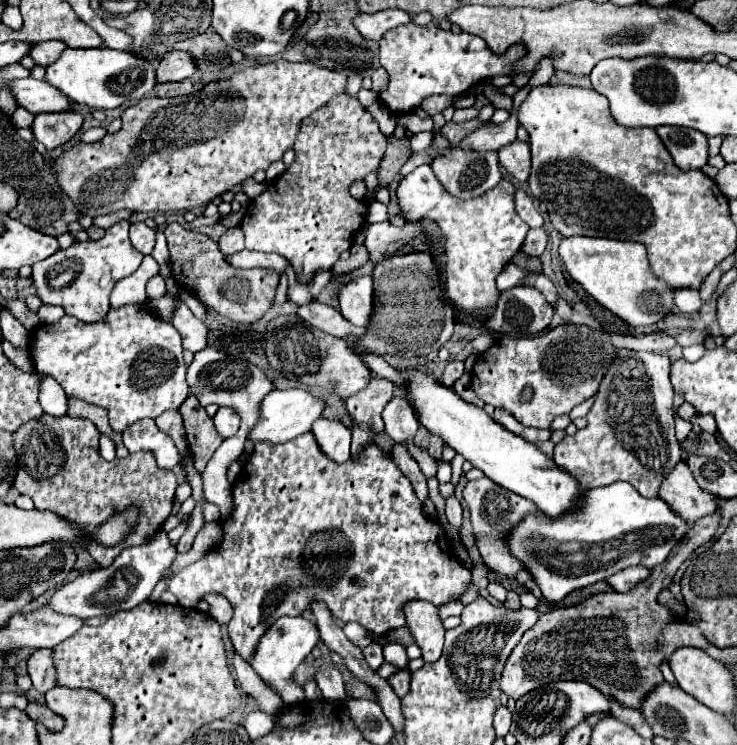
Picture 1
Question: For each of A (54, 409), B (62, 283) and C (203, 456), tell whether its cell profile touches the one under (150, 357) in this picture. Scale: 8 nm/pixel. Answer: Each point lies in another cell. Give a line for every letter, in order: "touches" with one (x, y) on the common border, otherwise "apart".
A: touches (56, 381)
B: touches (91, 321)
C: touches (183, 401)

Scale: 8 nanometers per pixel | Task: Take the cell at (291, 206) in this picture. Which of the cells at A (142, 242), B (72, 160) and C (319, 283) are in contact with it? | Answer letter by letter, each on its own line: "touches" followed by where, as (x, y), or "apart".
A: apart
B: touches (310, 114)
C: touches (317, 271)

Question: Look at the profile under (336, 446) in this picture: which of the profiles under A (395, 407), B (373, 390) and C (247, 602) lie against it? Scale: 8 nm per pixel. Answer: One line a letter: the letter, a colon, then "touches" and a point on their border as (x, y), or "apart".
A: apart
B: touches (351, 441)
C: touches (324, 452)

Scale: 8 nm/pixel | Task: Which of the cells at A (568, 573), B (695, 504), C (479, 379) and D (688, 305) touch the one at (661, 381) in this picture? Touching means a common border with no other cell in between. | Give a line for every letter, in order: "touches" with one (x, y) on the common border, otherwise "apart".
A: touches (628, 483)
B: touches (666, 476)
C: touches (606, 371)
D: apart

